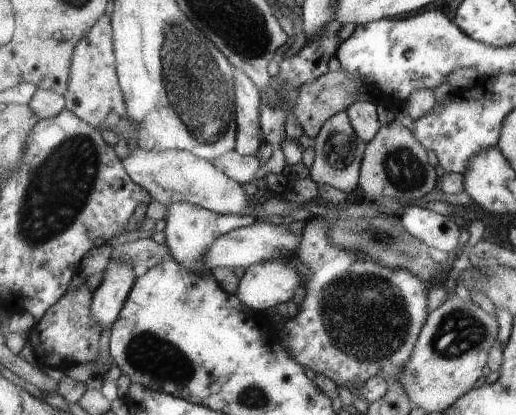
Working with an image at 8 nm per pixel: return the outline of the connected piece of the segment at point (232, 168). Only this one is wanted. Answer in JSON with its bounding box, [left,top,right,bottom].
[213,151,263,185]

